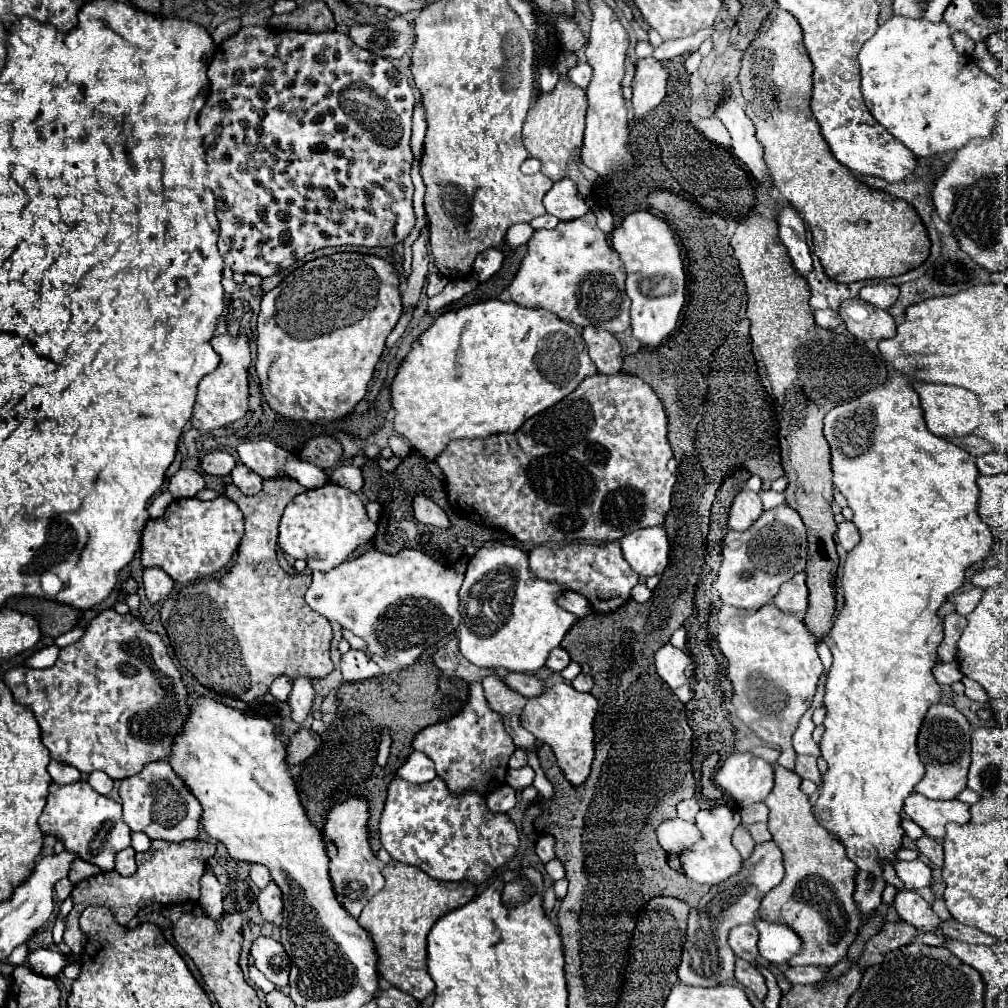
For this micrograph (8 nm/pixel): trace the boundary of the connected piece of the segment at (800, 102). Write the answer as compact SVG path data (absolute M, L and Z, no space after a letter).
M774 8L764 20L754 42L746 48L738 82L746 100L746 114L756 126L756 138L764 146L764 158L772 170L776 188L780 190L782 198L802 214L812 232L814 252L822 260L822 266L832 280L846 284L868 278L880 280L922 266L930 256L930 238L914 206L908 206L908 202L892 198L882 190L866 188L846 166L840 166L840 162L832 158L832 150L828 150L828 144L820 134L820 126L816 118L812 118L810 110L812 72L814 66L802 42L798 20L792 14Z

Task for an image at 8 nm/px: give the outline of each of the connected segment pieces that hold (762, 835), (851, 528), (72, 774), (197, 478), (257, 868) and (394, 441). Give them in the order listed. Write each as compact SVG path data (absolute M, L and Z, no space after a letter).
M752 824L750 826L750 834L752 834L752 838L760 844L760 842L766 842L766 840L772 840L770 838L770 832L768 832L768 826L766 824Z
M842 522L842 524L838 524L838 532L836 532L836 536L838 536L838 542L840 542L840 546L848 552L848 550L852 550L856 544L858 544L858 540L860 540L860 534L858 534L858 528L852 524L852 522Z
M56 760L50 762L48 772L50 772L52 780L58 782L58 784L70 784L70 782L76 782L76 780L82 778L82 774L80 774L74 766L68 766L68 764L64 764L64 762L56 762Z
M180 468L168 484L168 490L174 498L192 498L198 490L202 490L206 486L206 480L200 472L196 470L188 470L188 468Z
M252 864L252 868L250 868L250 878L252 878L252 882L254 882L258 888L264 888L264 886L270 882L270 870L268 870L266 866Z
M394 434L394 436L390 436L390 440L388 440L388 444L390 444L390 448L392 448L392 452L394 452L394 456L400 456L400 458L404 458L408 452L410 452L410 446L398 436L398 434Z

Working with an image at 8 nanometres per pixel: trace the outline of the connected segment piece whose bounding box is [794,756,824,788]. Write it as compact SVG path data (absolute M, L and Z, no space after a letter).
M796 756L796 768L794 772L804 778L804 780L812 780L818 784L818 788L822 788L824 780L822 780L822 774L818 770L818 764L816 764L816 758L812 756Z

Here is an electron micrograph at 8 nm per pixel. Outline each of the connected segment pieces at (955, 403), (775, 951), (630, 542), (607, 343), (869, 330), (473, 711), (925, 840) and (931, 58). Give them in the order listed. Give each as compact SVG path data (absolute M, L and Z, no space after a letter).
M912 382L914 392L920 398L922 410L924 410L924 420L926 426L932 434L942 436L942 438L952 438L952 436L966 436L972 432L978 422L980 422L980 402L976 394L970 390L958 388L958 386L944 386L944 384L924 384L924 382Z
M756 920L756 928L760 932L758 942L760 956L766 958L768 962L784 964L800 950L802 940L790 928L782 924L770 924L764 920Z
M662 526L630 532L620 544L626 562L640 576L660 576L668 566L670 544Z
M584 328L584 342L588 346L590 358L596 364L600 374L616 374L622 370L622 348L614 334L600 328Z
M848 298L838 308L846 328L860 340L882 340L892 338L896 334L896 322L894 318L882 310L876 308L862 298Z
M470 684L470 702L466 708L458 716L418 732L412 748L424 752L434 762L438 778L444 778L450 794L464 794L472 790L480 796L494 792L498 782L500 786L506 784L508 760L516 750L510 734L504 730L500 714L488 706L482 684Z
M922 836L916 840L916 848L922 856L926 856L930 862L934 862L936 866L942 866L942 850L940 850L940 844L928 836Z
M892 16L878 26L872 40L860 48L862 96L874 116L896 140L900 140L918 158L930 158L944 152L956 152L972 138L990 138L996 114L1002 110L1006 96L1000 84L984 74L970 56L962 56L952 46L952 32L944 22L928 22L926 18Z

